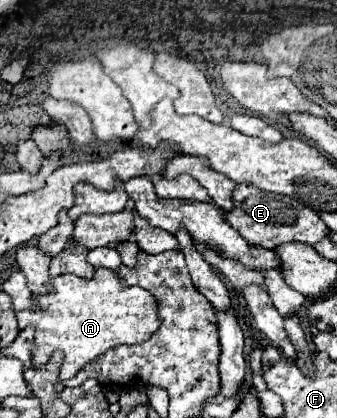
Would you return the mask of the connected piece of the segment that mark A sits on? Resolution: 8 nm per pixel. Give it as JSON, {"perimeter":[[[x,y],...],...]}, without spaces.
{"perimeter":[[[99,268],[91,280],[63,274],[53,278],[49,288],[53,288],[53,292],[35,296],[43,310],[17,312],[17,320],[21,328],[29,324],[35,326],[33,366],[45,366],[55,350],[65,354],[59,380],[73,378],[85,364],[93,362],[113,346],[145,342],[161,326],[155,296],[141,286],[123,286],[115,270]]]}

